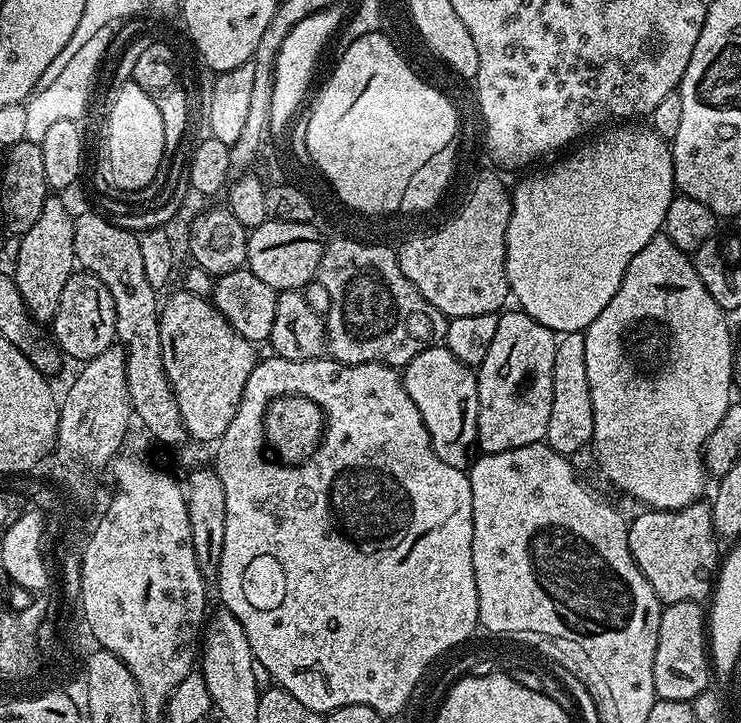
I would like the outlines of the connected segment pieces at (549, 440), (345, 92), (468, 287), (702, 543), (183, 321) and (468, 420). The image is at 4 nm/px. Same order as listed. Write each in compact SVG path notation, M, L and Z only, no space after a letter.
M570 332L561 335L556 342L556 353L554 354L554 398L550 402L550 426L546 426L544 440L560 456L569 458L575 457L575 452L580 452L584 447L592 444L592 435L594 434L594 406L590 402L590 378L586 378L586 342L584 341L584 332Z
M380 31L358 37L331 73L334 78L310 118L310 148L315 150L318 164L326 166L347 202L362 209L395 209L404 184L408 184L408 176L420 168L416 160L428 160L428 152L436 152L436 144L444 144L444 136L452 136L452 110L444 110L444 104L436 104L436 95L424 88L393 37Z
M503 179L484 180L480 188L476 188L476 196L472 196L468 209L462 210L456 224L446 226L446 231L432 236L432 240L412 240L412 244L404 248L406 278L414 281L414 286L422 294L422 298L426 298L426 302L430 302L430 306L437 308L446 318L499 313L507 305L504 303L510 300L506 274L506 230L510 226L512 192L506 184Z
M697 502L673 512L644 510L641 516L631 517L628 541L634 562L642 570L646 582L654 586L654 594L660 599L661 605L667 606L674 602L704 602L713 595L714 581L718 576L718 537L712 521L712 510L707 503Z
M177 290L168 301L163 301L162 307L158 312L160 318L160 341L162 342L162 362L164 363L164 373L173 388L173 396L177 400L178 410L181 411L181 420L184 423L187 435L193 440L212 440L219 441L222 434L226 434L226 426L230 426L230 422L234 422L234 414L238 414L238 406L242 402L242 394L246 386L246 378L250 378L250 374L254 370L254 366L258 363L258 355L256 356L257 345L251 340L242 338L242 334L238 334L238 330L234 330L234 326L230 326L230 322L226 322L226 318L212 303L211 299L199 296L198 294L190 294L183 290Z
M433 346L422 350L422 354L403 365L402 379L406 394L410 394L414 406L418 406L418 414L422 414L422 422L430 434L438 458L442 458L446 466L467 469L474 452L478 426L476 372L458 362L448 348Z

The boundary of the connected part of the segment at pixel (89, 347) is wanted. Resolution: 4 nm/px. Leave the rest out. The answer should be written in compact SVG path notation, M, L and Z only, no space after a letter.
M73 271L62 289L62 298L58 298L56 317L50 321L51 328L56 335L56 347L65 357L73 356L77 362L94 358L102 354L102 350L113 347L116 340L116 315L110 290L106 290L104 283L93 272Z

